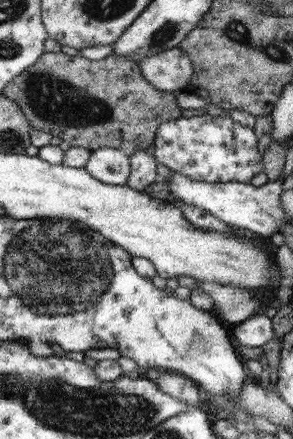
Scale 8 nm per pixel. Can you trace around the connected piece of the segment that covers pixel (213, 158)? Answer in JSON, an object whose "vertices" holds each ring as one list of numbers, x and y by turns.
{"vertices":[[206,113,162,122,151,151,157,162,166,168,202,182,250,183,258,172,264,170,265,164,258,152,254,128,234,122,229,115,221,117]]}

